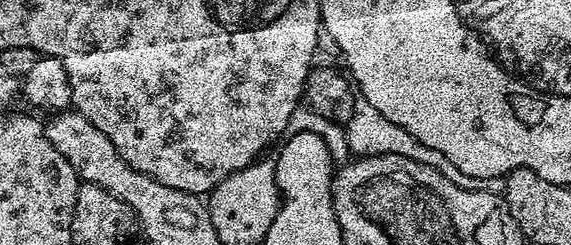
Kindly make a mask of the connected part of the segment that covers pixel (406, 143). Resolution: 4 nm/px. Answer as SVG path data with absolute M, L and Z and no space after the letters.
M359 94L353 101L353 115L348 123L343 124L343 128L349 152L353 156L401 155L410 157L410 161L418 161L422 165L430 165L434 169L438 169L438 173L442 173L442 177L454 181L454 185L458 185L462 189L474 189L495 195L503 195L506 189L506 178L504 177L498 179L469 177L466 173L462 173L462 169L457 169L442 153L438 153L438 149L430 149L430 145L422 145L422 141L418 141L418 137L410 137L410 133L406 133L406 129L394 125L394 121L386 121L386 117L382 117L382 113L378 113L378 109L374 109L374 105L370 105L370 101L366 101L366 97Z

